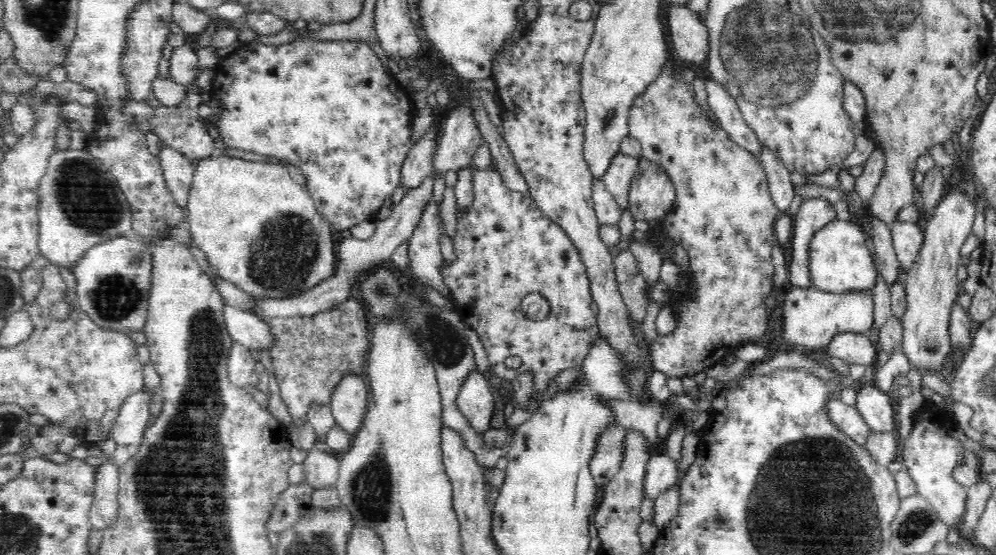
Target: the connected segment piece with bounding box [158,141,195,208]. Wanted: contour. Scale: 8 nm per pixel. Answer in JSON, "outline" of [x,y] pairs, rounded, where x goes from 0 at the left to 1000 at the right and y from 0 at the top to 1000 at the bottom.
{"outline":[[[161,254],[159,267],[161,267],[159,277],[161,297],[164,301],[164,314],[168,323],[169,341],[172,344],[176,364],[182,375],[187,375],[187,360],[189,360],[192,344],[193,321],[196,310],[193,303],[193,288],[175,270],[169,258]]]}

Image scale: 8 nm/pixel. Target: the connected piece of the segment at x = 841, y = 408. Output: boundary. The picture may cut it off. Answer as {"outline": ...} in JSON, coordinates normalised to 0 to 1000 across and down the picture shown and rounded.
{"outline":[[[835,717],[831,728],[831,748],[843,778],[850,782],[856,796],[868,804],[876,775],[865,753],[859,732],[847,726],[843,717]]]}

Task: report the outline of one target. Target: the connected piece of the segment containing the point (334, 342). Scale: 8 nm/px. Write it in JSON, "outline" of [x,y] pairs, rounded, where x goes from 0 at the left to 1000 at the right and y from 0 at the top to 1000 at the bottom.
{"outline":[[[353,533],[338,555],[323,566],[281,573],[271,582],[271,593],[277,604],[272,640],[279,714],[287,728],[297,766],[311,760],[307,746],[312,724],[331,728],[333,701],[345,672],[363,676],[370,632],[368,568],[366,551]]]}

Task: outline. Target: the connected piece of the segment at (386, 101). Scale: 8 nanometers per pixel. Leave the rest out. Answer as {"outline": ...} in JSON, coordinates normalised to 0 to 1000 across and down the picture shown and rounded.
{"outline":[[[296,68],[294,74],[283,81],[265,81],[263,77],[244,79],[233,97],[228,97],[218,117],[215,130],[215,142],[211,160],[214,184],[220,180],[214,204],[209,209],[205,227],[215,227],[219,234],[223,256],[229,267],[257,274],[263,281],[275,281],[283,295],[291,295],[301,303],[307,321],[307,339],[311,346],[315,373],[330,405],[337,416],[347,416],[365,396],[374,396],[386,368],[387,360],[394,359],[399,339],[402,335],[402,303],[410,272],[414,267],[414,175],[403,150],[392,133],[386,115],[373,94],[367,76],[361,72],[353,74],[323,74]]]}

